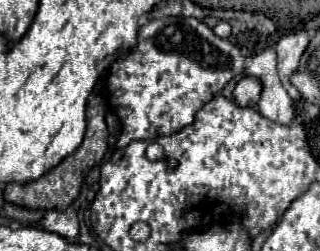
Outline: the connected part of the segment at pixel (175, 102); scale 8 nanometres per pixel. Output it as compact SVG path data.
M161 17L147 21L139 27L135 49L127 57L113 61L109 67L109 103L123 125L119 147L129 145L133 139L173 135L191 125L195 121L195 113L241 73L257 77L263 85L259 99L261 115L283 125L293 119L289 95L277 75L275 49L243 57L231 49L229 39L217 37L209 25L195 17Z

